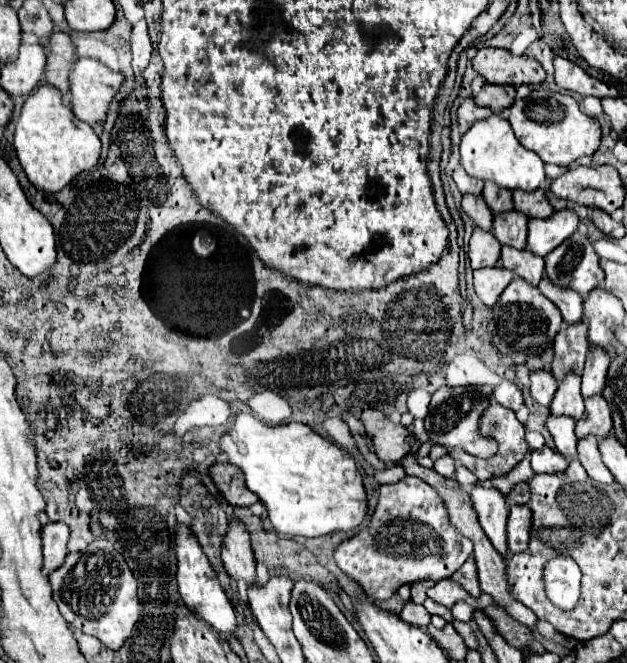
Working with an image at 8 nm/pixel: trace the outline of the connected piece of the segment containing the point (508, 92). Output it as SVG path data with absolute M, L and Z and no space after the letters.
M486 83L482 87L482 91L474 97L476 105L482 105L482 107L488 107L492 109L494 113L502 113L506 111L512 101L514 101L514 87L510 85L490 85Z

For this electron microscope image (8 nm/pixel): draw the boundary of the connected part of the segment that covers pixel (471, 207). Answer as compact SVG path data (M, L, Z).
M464 195L462 197L462 209L464 213L474 221L474 225L482 231L492 231L492 211L488 209L488 205L484 205L482 197L472 197L472 195Z

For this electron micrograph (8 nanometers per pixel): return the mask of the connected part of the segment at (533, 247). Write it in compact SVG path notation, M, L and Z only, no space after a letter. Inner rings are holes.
M572 209L554 211L548 219L530 219L528 251L538 257L546 257L576 231L578 221L580 219Z

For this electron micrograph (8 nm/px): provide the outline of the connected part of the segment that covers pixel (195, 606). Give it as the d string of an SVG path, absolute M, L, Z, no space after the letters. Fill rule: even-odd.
M178 525L178 549L176 549L176 557L178 557L176 579L178 579L178 589L180 589L180 595L182 595L184 603L188 605L188 609L200 621L212 625L220 633L220 637L226 641L228 635L232 635L236 631L236 615L234 615L232 603L226 597L224 589L220 587L220 583L216 579L216 571L208 563L208 557L204 555L204 551L198 545L196 537L192 537L182 525Z

